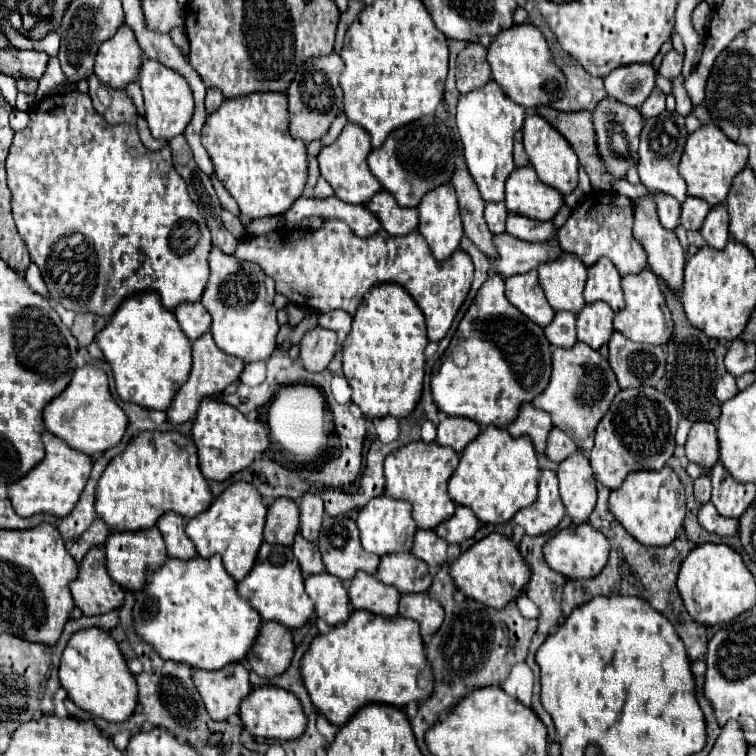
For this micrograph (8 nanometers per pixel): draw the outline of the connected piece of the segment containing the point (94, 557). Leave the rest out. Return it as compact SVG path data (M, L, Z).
M91 547L79 563L77 577L69 583L75 605L83 615L101 615L113 611L123 601L123 589L105 569L103 549Z

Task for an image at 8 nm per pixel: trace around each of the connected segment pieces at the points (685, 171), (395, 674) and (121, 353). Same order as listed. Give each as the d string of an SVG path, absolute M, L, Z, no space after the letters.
M703 125L695 133L689 135L681 163L679 163L679 173L687 183L687 195L689 197L699 197L707 201L711 207L719 205L725 201L727 191L731 187L733 177L747 165L747 149L723 135L719 127L715 125Z
M351 611L345 623L331 627L329 633L319 633L311 641L309 649L301 657L299 673L315 709L337 727L347 723L347 719L351 719L351 715L367 703L403 707L411 701L425 701L433 691L433 675L425 661L419 623L399 615L387 619L383 615L371 615L369 611Z
M139 291L127 297L111 315L109 323L95 335L95 343L103 351L103 357L113 371L117 395L123 401L137 403L145 409L165 411L191 371L191 341L183 335L183 331L179 331L175 315L161 305L161 299L155 291Z

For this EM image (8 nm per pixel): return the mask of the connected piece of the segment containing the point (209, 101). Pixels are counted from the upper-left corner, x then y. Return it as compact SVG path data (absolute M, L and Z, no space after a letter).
M207 89L207 97L205 97L205 109L207 109L207 113L211 115L213 111L217 111L219 109L219 105L223 103L223 93L219 91L219 89Z

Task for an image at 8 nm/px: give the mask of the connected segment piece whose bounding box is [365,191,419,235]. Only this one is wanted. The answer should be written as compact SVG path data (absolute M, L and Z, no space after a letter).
M379 191L373 195L373 199L369 199L365 203L365 207L381 221L383 229L389 235L407 235L413 229L417 229L419 223L419 215L415 209L405 209L399 207L393 199L391 193L387 191Z

